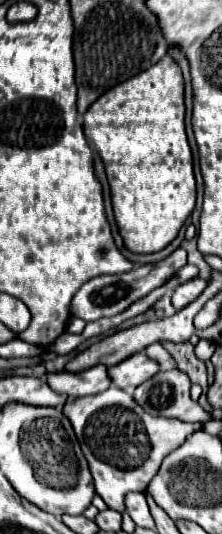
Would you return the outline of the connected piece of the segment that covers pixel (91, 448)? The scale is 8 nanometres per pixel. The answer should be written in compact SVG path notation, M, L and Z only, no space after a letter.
M110 386L102 394L68 402L64 406L64 416L70 420L90 464L96 492L108 504L108 508L118 512L124 512L124 494L144 492L162 458L170 450L178 448L190 432L200 430L200 424L146 414L128 392L118 390L116 386Z

